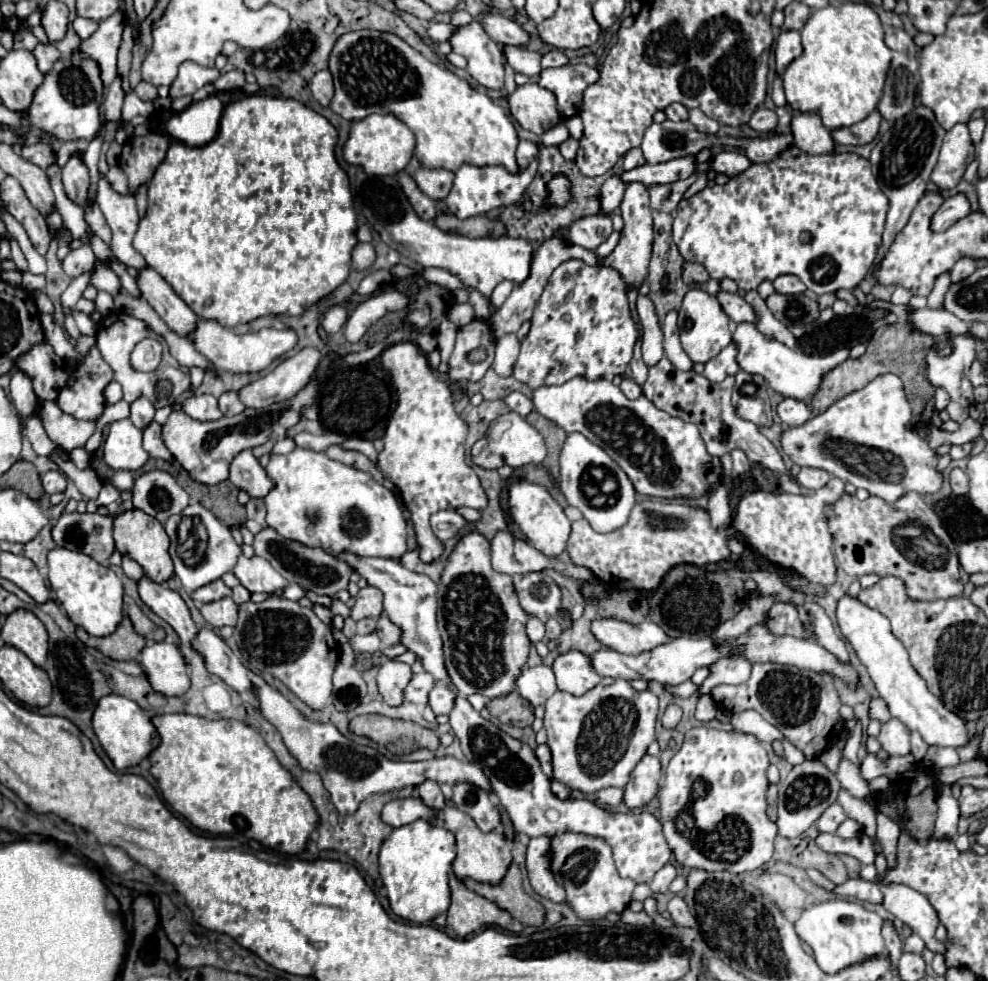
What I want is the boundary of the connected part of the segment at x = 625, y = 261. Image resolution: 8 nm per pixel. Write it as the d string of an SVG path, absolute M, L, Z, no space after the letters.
M629 183L625 197L621 201L621 215L623 215L623 229L621 229L621 241L613 249L613 253L603 261L603 265L615 267L621 271L621 277L625 279L627 287L639 287L643 279L647 277L647 265L651 259L651 245L653 245L653 217L649 207L649 191L643 183Z

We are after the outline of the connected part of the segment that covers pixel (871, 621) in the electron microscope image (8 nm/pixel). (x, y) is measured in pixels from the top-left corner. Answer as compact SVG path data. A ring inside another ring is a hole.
M845 595L837 605L837 621L845 639L853 645L859 661L867 667L871 681L879 695L885 699L893 717L901 719L911 731L919 731L927 745L935 747L965 747L969 743L967 723L951 713L941 699L937 699L925 685L925 681L913 669L903 643L893 635L889 619L881 613L865 607L857 599Z

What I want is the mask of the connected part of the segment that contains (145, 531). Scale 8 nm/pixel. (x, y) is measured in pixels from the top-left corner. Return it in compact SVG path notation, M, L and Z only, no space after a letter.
M131 509L119 517L115 517L115 527L113 527L113 537L115 537L115 545L123 555L129 555L133 561L137 561L143 569L143 573L157 581L163 583L173 575L173 561L169 559L169 537L165 535L165 529L161 527L161 523L149 515L145 515L143 511Z

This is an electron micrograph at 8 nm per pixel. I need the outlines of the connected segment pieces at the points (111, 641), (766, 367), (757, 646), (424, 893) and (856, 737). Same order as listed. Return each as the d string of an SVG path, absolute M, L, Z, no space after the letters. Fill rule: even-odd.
M127 617L119 623L117 631L107 637L93 637L83 629L77 629L77 637L87 645L99 649L103 655L115 659L115 661L129 661L137 659L141 649L145 647L145 639L133 631L133 625Z
M737 323L733 343L737 345L737 363L743 371L763 375L771 389L775 389L783 397L795 397L801 401L809 401L813 397L825 371L847 359L847 349L837 349L827 357L813 357L805 355L799 349L789 349L787 345L777 343L775 339L765 339L765 335L753 323Z
M759 623L757 627L749 629L749 635L745 633L743 637L739 637L735 643L745 645L747 649L753 651L745 651L747 659L751 663L761 663L761 661L773 661L773 663L785 663L785 665L795 665L799 669L809 669L809 671L825 671L829 675L839 675L841 679L845 679L847 683L859 683L857 671L851 665L841 665L837 663L837 659L825 651L821 645L817 645L813 639L795 639L795 637L773 637L769 635L769 631L763 627L763 623ZM749 637L749 641L747 641Z
M423 819L391 831L379 851L379 873L387 887L389 907L411 923L429 923L449 909L449 863L455 855L455 839L449 831Z
M857 722L853 731L852 738L848 739L843 749L843 756L856 765L860 765L858 758L858 749L862 740L862 725L861 722Z

